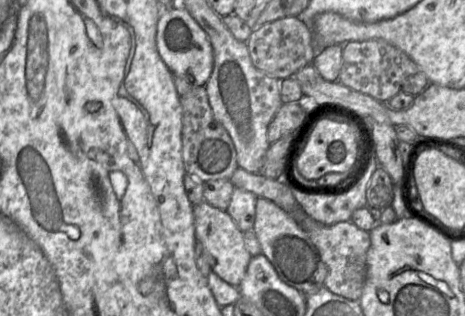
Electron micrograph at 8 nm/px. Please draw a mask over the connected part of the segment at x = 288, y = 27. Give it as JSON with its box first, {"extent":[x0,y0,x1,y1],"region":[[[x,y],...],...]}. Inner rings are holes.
{"extent":[247,16,315,80],"region":[[[295,16],[281,18],[254,28],[247,45],[253,65],[278,80],[294,77],[301,68],[312,64],[315,58],[312,29]]]}

